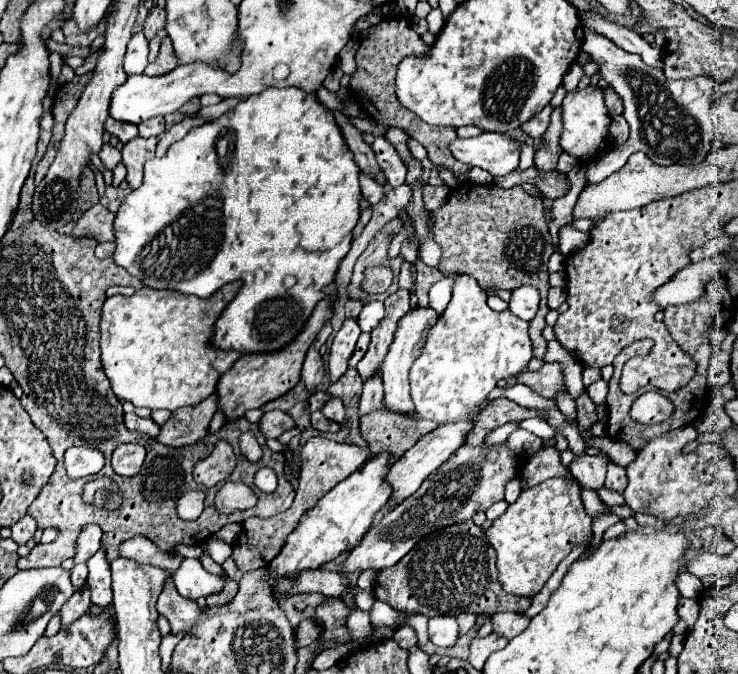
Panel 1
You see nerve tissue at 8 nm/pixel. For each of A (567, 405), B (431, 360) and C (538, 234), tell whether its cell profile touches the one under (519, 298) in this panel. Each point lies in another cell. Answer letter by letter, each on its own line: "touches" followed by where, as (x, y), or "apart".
A: apart
B: touches (518, 316)
C: touches (526, 285)

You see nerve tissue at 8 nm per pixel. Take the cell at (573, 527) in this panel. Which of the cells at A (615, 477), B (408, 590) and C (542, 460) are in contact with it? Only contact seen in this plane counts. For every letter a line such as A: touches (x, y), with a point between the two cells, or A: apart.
A: apart
B: touches (497, 570)
C: touches (548, 478)

